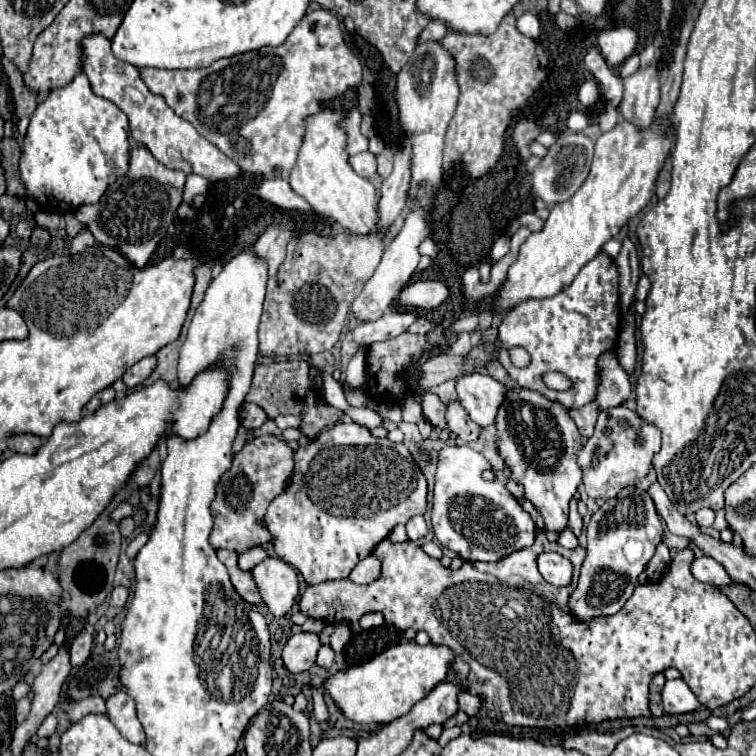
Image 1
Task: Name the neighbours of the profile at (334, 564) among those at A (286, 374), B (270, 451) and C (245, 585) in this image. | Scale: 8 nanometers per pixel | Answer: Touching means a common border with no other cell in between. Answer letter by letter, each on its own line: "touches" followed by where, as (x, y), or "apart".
A: touches (324, 429)
B: touches (279, 494)
C: apart

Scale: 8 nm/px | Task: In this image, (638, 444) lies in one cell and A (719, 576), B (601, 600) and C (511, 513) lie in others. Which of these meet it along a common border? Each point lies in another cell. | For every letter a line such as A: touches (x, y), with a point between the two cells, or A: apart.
A: apart
B: touches (618, 492)
C: apart

